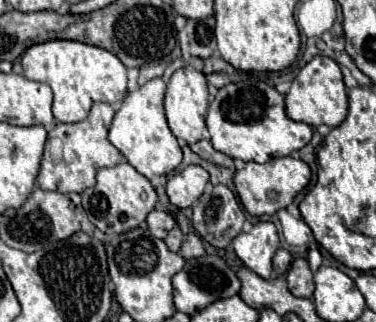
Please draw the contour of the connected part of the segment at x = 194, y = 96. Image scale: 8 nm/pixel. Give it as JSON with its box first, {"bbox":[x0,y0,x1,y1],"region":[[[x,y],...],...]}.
{"bbox":[164,67,208,145],"region":[[[182,67],[182,69],[174,71],[174,75],[170,77],[170,81],[166,85],[164,105],[166,105],[168,125],[178,139],[192,145],[204,137],[204,131],[206,131],[204,117],[206,117],[206,109],[208,109],[208,87],[206,87],[206,77],[202,71],[196,71],[192,67]]]}

